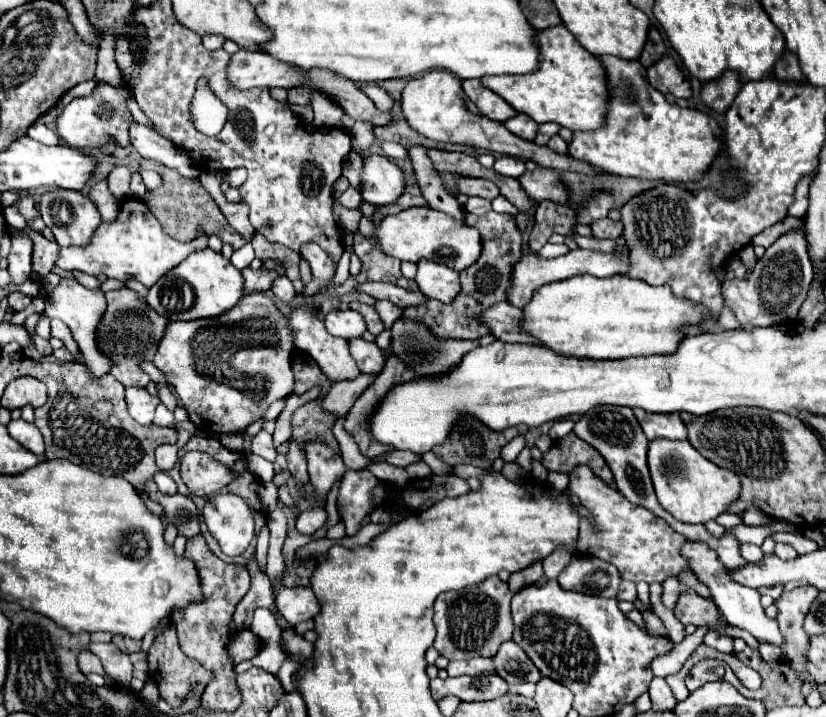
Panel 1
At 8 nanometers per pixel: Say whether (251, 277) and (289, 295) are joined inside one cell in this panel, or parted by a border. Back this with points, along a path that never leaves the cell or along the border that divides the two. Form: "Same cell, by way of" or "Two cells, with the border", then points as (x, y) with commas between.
Two cells, with the border (269, 293), (271, 287), (273, 286), (273, 283), (275, 282), (275, 279), (277, 279), (277, 277), (279, 276)

